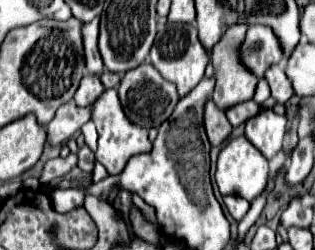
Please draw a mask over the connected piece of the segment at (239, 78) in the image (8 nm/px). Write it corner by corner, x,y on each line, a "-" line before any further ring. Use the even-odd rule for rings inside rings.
233,24
227,28
223,38
211,50
211,62
215,66
215,90
213,100
221,110
235,106
235,102
251,100
259,78
241,62
241,44
249,24

